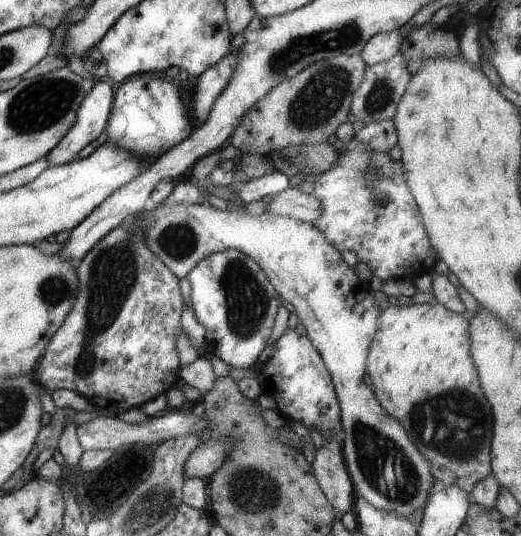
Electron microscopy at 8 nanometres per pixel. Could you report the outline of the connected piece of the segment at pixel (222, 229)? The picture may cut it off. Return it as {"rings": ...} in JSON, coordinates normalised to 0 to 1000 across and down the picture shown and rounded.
{"rings":[[[401,379],[395,382],[376,381],[376,382],[353,382],[353,381],[334,381],[328,384],[303,382],[299,386],[288,384],[274,394],[269,394],[257,403],[250,403],[250,412],[259,412],[259,422],[269,422],[278,435],[280,453],[298,474],[303,474],[307,485],[311,485],[322,500],[326,500],[338,517],[351,519],[365,509],[367,502],[372,502],[374,494],[380,494],[388,483],[399,479],[403,474],[430,472],[434,468],[455,470],[472,474],[482,479],[514,515],[514,521],[522,526],[522,532],[530,537],[530,543],[537,549],[543,562],[553,562],[564,571],[564,580],[572,588],[574,603],[583,606],[587,614],[587,625],[591,632],[599,638],[599,644],[610,653],[614,666],[624,677],[626,688],[633,694],[643,731],[655,759],[655,787],[658,797],[658,806],[651,812],[655,821],[655,832],[658,841],[658,854],[664,866],[664,875],[672,884],[674,896],[678,897],[678,907],[683,916],[681,924],[695,925],[708,940],[714,940],[720,948],[731,950],[733,955],[764,955],[768,961],[779,963],[787,957],[797,955],[806,946],[812,946],[820,938],[820,927],[825,924],[823,912],[831,899],[831,882],[827,881],[827,864],[821,864],[818,853],[810,853],[802,845],[802,838],[791,830],[791,823],[783,819],[779,804],[772,800],[772,793],[764,793],[760,782],[752,782],[739,763],[733,763],[729,752],[722,744],[722,735],[718,729],[710,728],[702,716],[699,716],[699,698],[704,694],[702,675],[704,659],[708,657],[714,634],[722,625],[727,612],[727,595],[731,586],[731,575],[722,567],[722,558],[718,558],[718,543],[710,537],[708,524],[691,522],[679,496],[664,493],[664,487],[656,481],[656,470],[649,468],[620,438],[616,427],[610,427],[599,414],[576,412],[574,409],[536,403],[530,399],[511,397],[503,403],[484,403],[480,399],[461,399],[441,396],[436,397],[432,392],[417,392],[409,388]]]}

